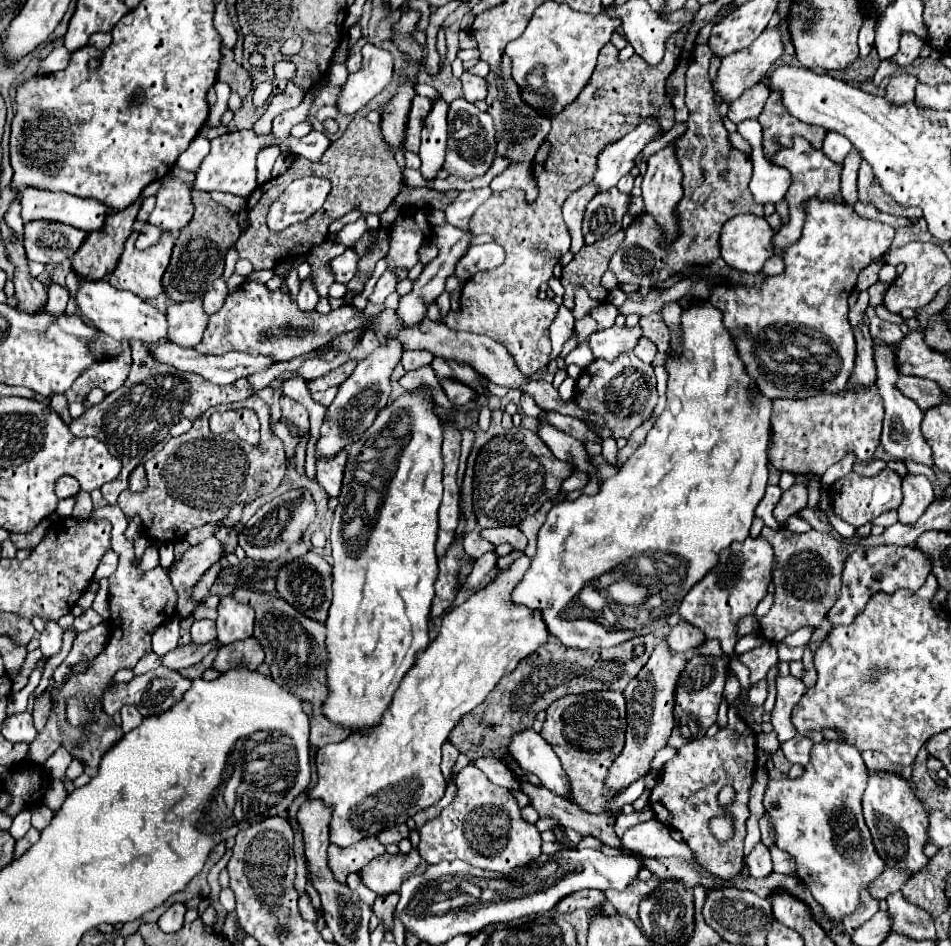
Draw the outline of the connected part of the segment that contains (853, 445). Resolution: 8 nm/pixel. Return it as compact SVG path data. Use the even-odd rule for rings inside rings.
M850 389L842 397L820 393L808 399L776 399L772 401L772 427L774 427L774 443L770 447L770 463L778 471L790 473L806 473L812 471L816 475L824 475L824 471L838 463L848 451L854 451L860 461L872 461L876 445L880 443L882 433L884 407L880 395L874 389Z

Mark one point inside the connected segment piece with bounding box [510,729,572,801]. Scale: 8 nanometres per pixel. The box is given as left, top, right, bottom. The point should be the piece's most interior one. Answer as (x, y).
(530, 751)

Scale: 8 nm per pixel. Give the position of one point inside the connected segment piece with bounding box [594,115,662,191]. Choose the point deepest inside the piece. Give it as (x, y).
(615, 161)

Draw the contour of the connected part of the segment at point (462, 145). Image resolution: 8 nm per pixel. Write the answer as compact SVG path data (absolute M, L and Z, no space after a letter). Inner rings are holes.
M456 99L448 109L448 149L444 169L460 179L482 177L496 157L496 133L488 113L482 113L466 99Z

